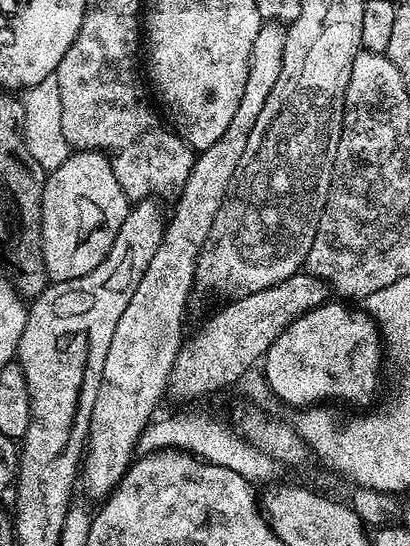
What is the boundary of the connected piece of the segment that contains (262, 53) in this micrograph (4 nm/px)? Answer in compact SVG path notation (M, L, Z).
M264 23L260 27L252 42L250 70L248 79L244 79L240 107L236 107L228 131L224 131L212 147L195 156L192 171L181 193L177 194L174 214L169 214L160 247L156 247L148 271L144 271L132 300L124 307L124 315L120 315L120 323L116 323L108 356L104 358L104 375L100 379L100 391L96 391L88 448L80 469L87 491L97 499L109 497L120 483L135 460L138 440L155 416L158 400L168 393L170 372L184 344L182 320L186 317L186 304L190 301L190 292L196 289L198 255L212 229L212 219L216 219L216 211L220 211L220 203L224 203L232 175L236 175L236 167L240 167L240 155L244 155L248 135L252 127L256 127L256 119L260 111L264 111L272 87L276 87L280 67L284 67L286 31L287 26L277 23Z

